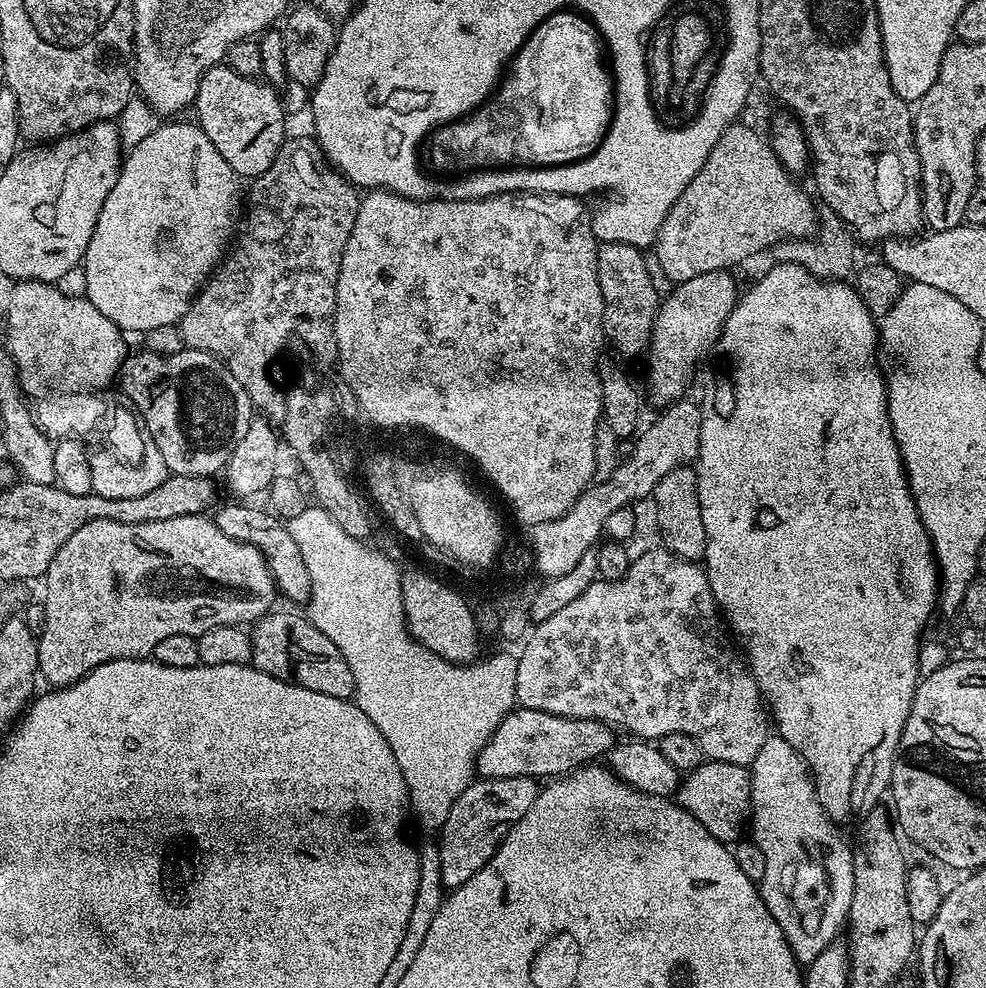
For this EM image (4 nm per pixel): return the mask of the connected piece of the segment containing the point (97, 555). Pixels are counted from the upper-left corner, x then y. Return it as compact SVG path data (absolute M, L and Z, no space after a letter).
M204 514L179 516L178 518L166 518L158 522L142 522L141 524L95 520L82 526L82 530L78 530L78 534L70 534L70 538L64 543L62 550L58 550L58 554L54 554L48 571L42 577L42 583L44 583L42 611L45 614L45 626L38 632L40 649L38 650L37 662L39 675L43 678L45 676L52 683L49 685L72 684L75 680L81 680L83 676L90 674L90 670L102 666L107 660L138 660L151 657L158 642L162 642L162 638L166 638L170 634L199 637L214 627L251 625L260 617L273 611L275 604L272 603L275 602L276 596L278 597L278 589L275 578L272 576L269 561L265 559L263 553L256 546L227 537L216 525L215 519L208 517L207 520L206 516Z

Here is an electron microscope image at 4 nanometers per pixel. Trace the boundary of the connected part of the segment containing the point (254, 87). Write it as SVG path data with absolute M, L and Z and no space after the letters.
M224 62L201 76L194 105L195 119L206 138L214 142L218 154L230 162L230 170L234 170L237 177L255 178L270 170L270 162L274 162L283 146L286 133L280 95L263 79L243 76Z

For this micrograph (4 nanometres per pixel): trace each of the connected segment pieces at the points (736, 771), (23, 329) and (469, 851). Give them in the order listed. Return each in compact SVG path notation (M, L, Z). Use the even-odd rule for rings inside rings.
M705 759L703 764L681 779L678 803L698 818L714 838L723 844L735 845L745 835L750 820L752 773L742 764Z
M23 280L15 283L16 289L12 292L12 297L8 300L8 328L6 330L5 347L8 349L9 356L13 360L16 367L17 380L25 395L32 397L34 394L48 394L54 390L60 391L80 391L80 392L98 392L100 388L106 387L111 381L115 381L119 373L119 367L124 363L128 356L126 344L124 342L125 335L116 324L110 322L108 318L93 303L87 300L87 297L74 297L64 295L56 289L51 283L42 280Z
M531 776L497 780L476 778L466 790L462 790L454 806L450 806L450 814L446 814L446 822L438 833L445 889L451 890L470 882L470 878L474 878L474 874L478 874L478 870L490 862L512 824L518 822L526 810L530 810L537 791L537 781Z

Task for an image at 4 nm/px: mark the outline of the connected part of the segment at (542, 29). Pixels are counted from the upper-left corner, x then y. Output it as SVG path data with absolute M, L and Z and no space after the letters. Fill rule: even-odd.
M560 4L526 38L523 46L516 51L510 61L510 74L506 83L498 89L498 95L489 104L476 112L478 126L482 126L480 156L472 164L512 164L516 160L528 164L554 162L570 164L593 156L604 140L610 117L614 111L616 86L610 57L612 40L600 25L600 20L580 8L580 4Z

